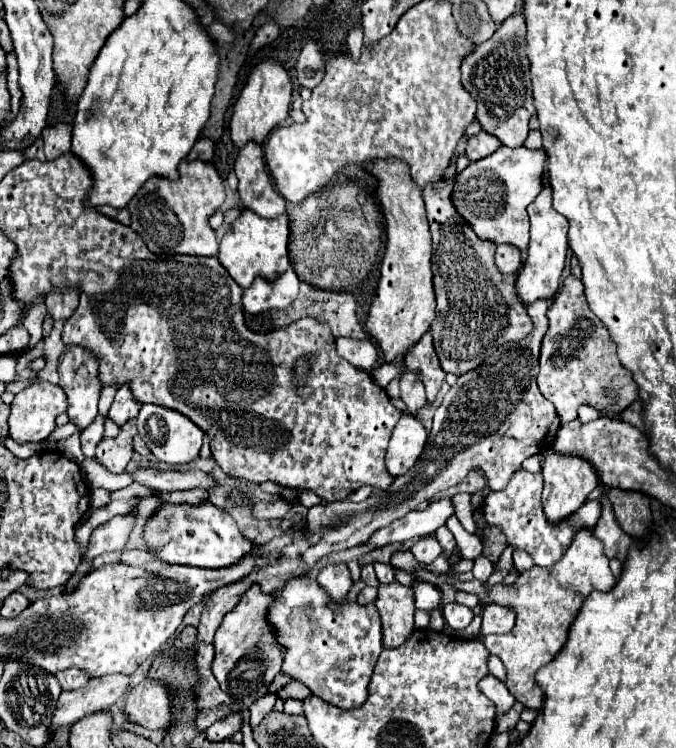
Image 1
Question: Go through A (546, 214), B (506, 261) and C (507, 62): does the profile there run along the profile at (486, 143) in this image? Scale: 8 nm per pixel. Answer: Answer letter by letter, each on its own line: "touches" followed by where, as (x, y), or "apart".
A: apart
B: apart
C: touches (493, 136)

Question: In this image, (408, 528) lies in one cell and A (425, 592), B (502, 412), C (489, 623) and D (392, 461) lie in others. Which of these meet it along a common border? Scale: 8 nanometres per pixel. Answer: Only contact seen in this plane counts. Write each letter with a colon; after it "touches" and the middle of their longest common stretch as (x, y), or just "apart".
A: apart
B: touches (389, 523)
C: apart
D: apart

